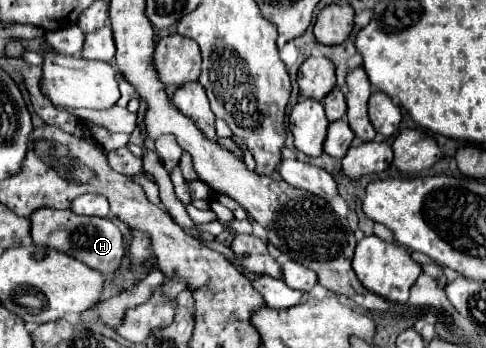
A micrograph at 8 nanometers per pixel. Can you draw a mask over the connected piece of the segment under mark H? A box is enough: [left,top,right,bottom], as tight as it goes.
[30,208,126,274]

